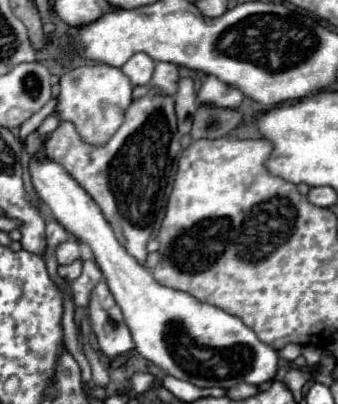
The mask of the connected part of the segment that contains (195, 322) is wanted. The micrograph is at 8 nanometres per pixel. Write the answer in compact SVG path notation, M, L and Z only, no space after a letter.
M31 156L29 174L35 196L49 206L53 218L93 250L95 262L99 264L115 302L123 310L135 348L145 360L159 366L165 374L195 386L231 388L237 382L263 384L275 378L279 360L277 352L267 348L267 344L263 344L237 316L231 316L211 304L203 304L185 292L159 284L147 268L125 252L99 206L61 164L55 164L55 160L47 156Z

